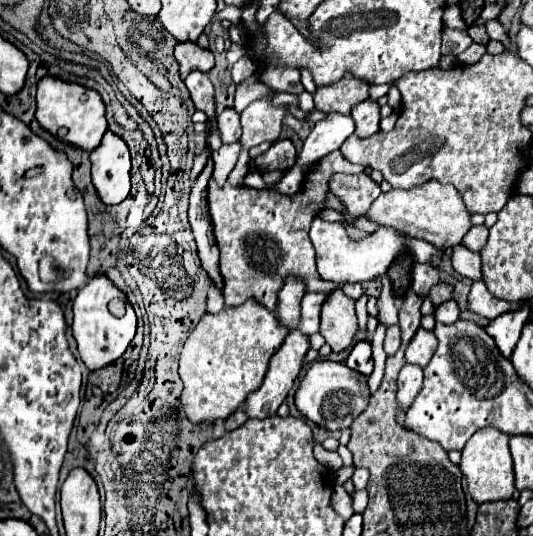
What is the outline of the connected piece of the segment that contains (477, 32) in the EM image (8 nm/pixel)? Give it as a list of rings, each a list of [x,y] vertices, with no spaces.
[[[482,23],[472,25],[472,27],[468,29],[468,35],[474,39],[474,43],[482,43],[482,45],[486,45],[486,43],[490,41],[488,35],[486,35],[486,27],[484,27]]]

